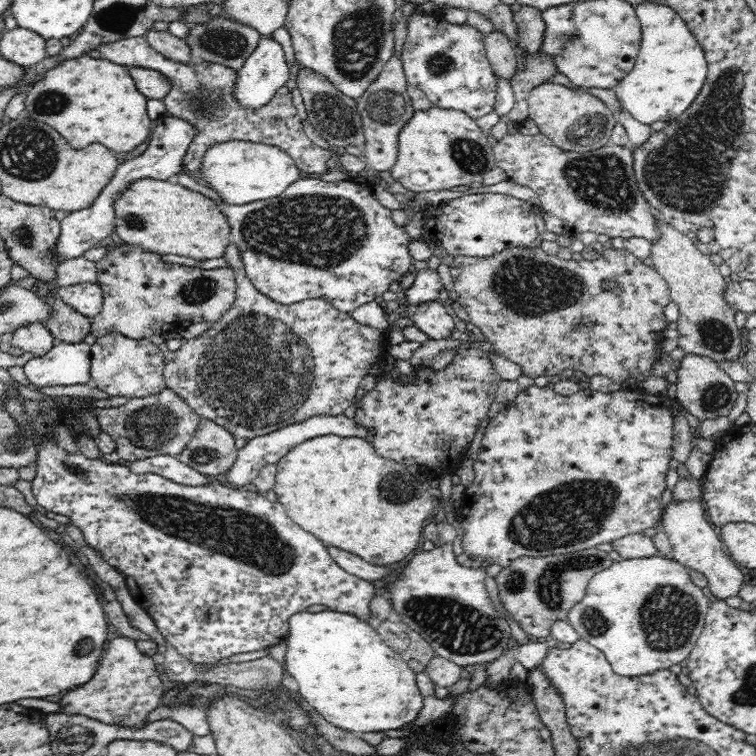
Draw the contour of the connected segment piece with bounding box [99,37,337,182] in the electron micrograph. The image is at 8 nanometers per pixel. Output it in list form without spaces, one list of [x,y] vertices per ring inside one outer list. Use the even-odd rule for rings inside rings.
[[[143,37],[122,38],[117,42],[99,47],[99,52],[104,59],[114,64],[149,68],[168,79],[170,90],[161,98],[164,104],[164,116],[181,118],[193,126],[194,136],[182,155],[181,167],[182,171],[185,170],[199,182],[204,182],[198,170],[202,170],[202,160],[208,149],[230,140],[246,140],[280,147],[296,161],[296,165],[302,172],[308,172],[310,175],[322,175],[330,170],[327,167],[328,160],[337,157],[334,149],[316,147],[312,140],[306,137],[301,125],[303,119],[292,104],[290,88],[286,85],[278,88],[265,105],[256,109],[246,108],[242,107],[242,103],[234,97],[236,84],[238,84],[238,71],[223,64],[210,61],[183,63],[170,60],[150,48],[148,41]]]

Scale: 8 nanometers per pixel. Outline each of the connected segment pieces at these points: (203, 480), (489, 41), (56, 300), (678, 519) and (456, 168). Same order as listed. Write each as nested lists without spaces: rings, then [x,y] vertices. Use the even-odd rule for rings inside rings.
[[[159,455],[153,458],[128,462],[135,473],[156,473],[183,485],[208,485],[208,476],[196,472],[192,467],[180,462],[176,456]]]
[[[496,29],[492,33],[484,35],[484,45],[486,56],[494,74],[511,79],[516,70],[515,44],[513,41]]]
[[[48,296],[45,303],[49,308],[49,315],[41,323],[57,341],[78,343],[91,331],[91,319],[76,312],[59,296]]]
[[[695,500],[686,502],[671,502],[672,504],[662,514],[664,522],[663,531],[668,535],[674,558],[688,569],[694,569],[706,577],[710,594],[720,602],[726,602],[728,598],[736,598],[746,584],[743,579],[741,567],[732,558],[726,556],[722,548],[721,538],[712,530],[706,516],[703,503]]]
[[[431,105],[426,110],[414,109],[408,122],[398,131],[396,162],[387,174],[392,182],[400,183],[413,193],[440,192],[480,183],[486,172],[496,166],[486,133],[471,116]]]

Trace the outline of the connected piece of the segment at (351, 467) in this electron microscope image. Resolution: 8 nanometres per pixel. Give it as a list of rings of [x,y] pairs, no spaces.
[[[317,436],[296,446],[278,461],[275,479],[273,490],[278,495],[278,502],[300,528],[325,544],[383,567],[411,557],[421,549],[422,528],[434,519],[438,502],[428,485],[418,480],[406,465],[382,457],[370,441],[358,437]]]

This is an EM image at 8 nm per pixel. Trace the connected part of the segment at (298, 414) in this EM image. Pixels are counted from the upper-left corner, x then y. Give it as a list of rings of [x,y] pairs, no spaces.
[[[230,243],[226,249],[226,254],[223,256],[229,267],[235,272],[236,281],[236,300],[221,317],[220,320],[213,322],[208,328],[189,340],[184,340],[180,348],[174,351],[174,360],[166,363],[164,368],[164,379],[167,383],[167,388],[171,389],[179,398],[182,398],[201,418],[212,420],[214,423],[225,428],[234,439],[243,438],[251,440],[251,438],[270,434],[274,430],[286,428],[288,425],[299,424],[313,418],[314,416],[339,416],[344,415],[346,410],[353,406],[353,403],[358,398],[358,390],[361,390],[360,385],[366,376],[370,375],[370,370],[384,362],[386,356],[389,355],[390,341],[388,341],[388,333],[386,329],[374,328],[368,324],[356,321],[351,313],[339,311],[330,303],[330,299],[326,297],[311,298],[296,302],[294,304],[284,305],[278,301],[264,296],[250,282],[247,277],[240,253],[234,243]]]

